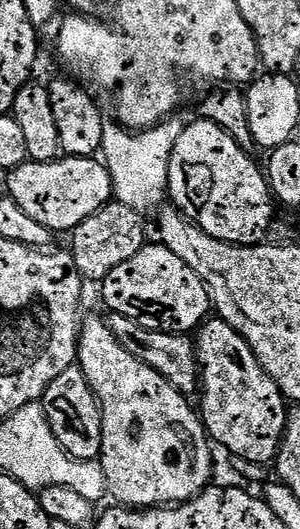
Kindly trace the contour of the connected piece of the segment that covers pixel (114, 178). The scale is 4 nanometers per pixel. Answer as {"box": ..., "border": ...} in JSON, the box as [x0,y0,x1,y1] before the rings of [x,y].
{"box":[102,117,187,216],"border":[[[170,117],[161,123],[156,123],[146,131],[127,131],[120,123],[113,121],[108,124],[103,133],[102,148],[105,153],[123,159],[124,163],[138,171],[133,177],[123,175],[118,172],[110,172],[111,181],[114,186],[114,194],[125,207],[130,207],[138,215],[148,216],[148,211],[156,212],[162,206],[161,202],[166,202],[167,193],[161,190],[161,183],[169,185],[169,162],[171,153],[175,149],[175,141],[183,133],[187,126],[186,120]]]}

